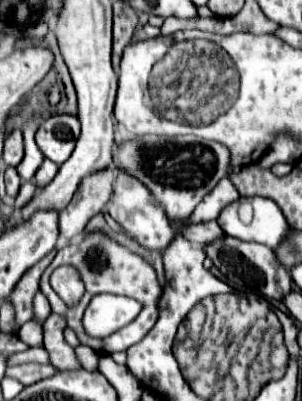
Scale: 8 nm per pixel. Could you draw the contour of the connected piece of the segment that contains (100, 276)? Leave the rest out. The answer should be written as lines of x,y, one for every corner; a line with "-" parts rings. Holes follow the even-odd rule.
92,231
92,233
88,233
88,235
82,239
82,243
78,243
78,245
68,245
68,247
60,249
60,251
56,253
54,261
52,261
52,263
48,265
48,269
42,273
40,291
48,297
50,307
52,307
52,313
58,313
58,315
62,315
62,317
66,319
66,325
76,331
76,335
78,335
78,339
82,341
82,345
88,345
88,347
92,347
96,353
106,353
106,355
110,355
110,353
114,353
114,351
126,351
130,345
138,343
138,341
148,333
150,327
154,327
154,323
156,323
156,319
158,319
158,311
160,311
160,309
158,309
158,301
160,301
160,297
162,297
162,285
158,283
158,275
156,275
154,267
152,267
146,259
142,259
142,257
136,255
136,253
132,253
132,251
126,249
124,245
116,243
114,239
110,239
110,237
108,237
106,233
102,233
102,231
-
60,265
72,265
72,267
76,267
78,273
80,273
80,277
82,277
82,281
84,281
84,285
86,285
86,293
82,295
82,299
80,299
78,305
72,305
72,307
66,305
66,303
54,293
54,289
50,287
50,275
52,275
52,271
54,271
56,267
60,267
-
98,293
112,293
112,295
126,295
126,297
132,297
132,299
136,299
136,301
142,303
142,311
140,311
140,315
138,315
130,325
126,325
126,329
120,329
120,331
112,333
112,335
106,337
106,339
90,337
90,335
84,331
84,327
82,327
82,315
84,315
84,311
86,311
90,299
92,299
94,295
98,295

